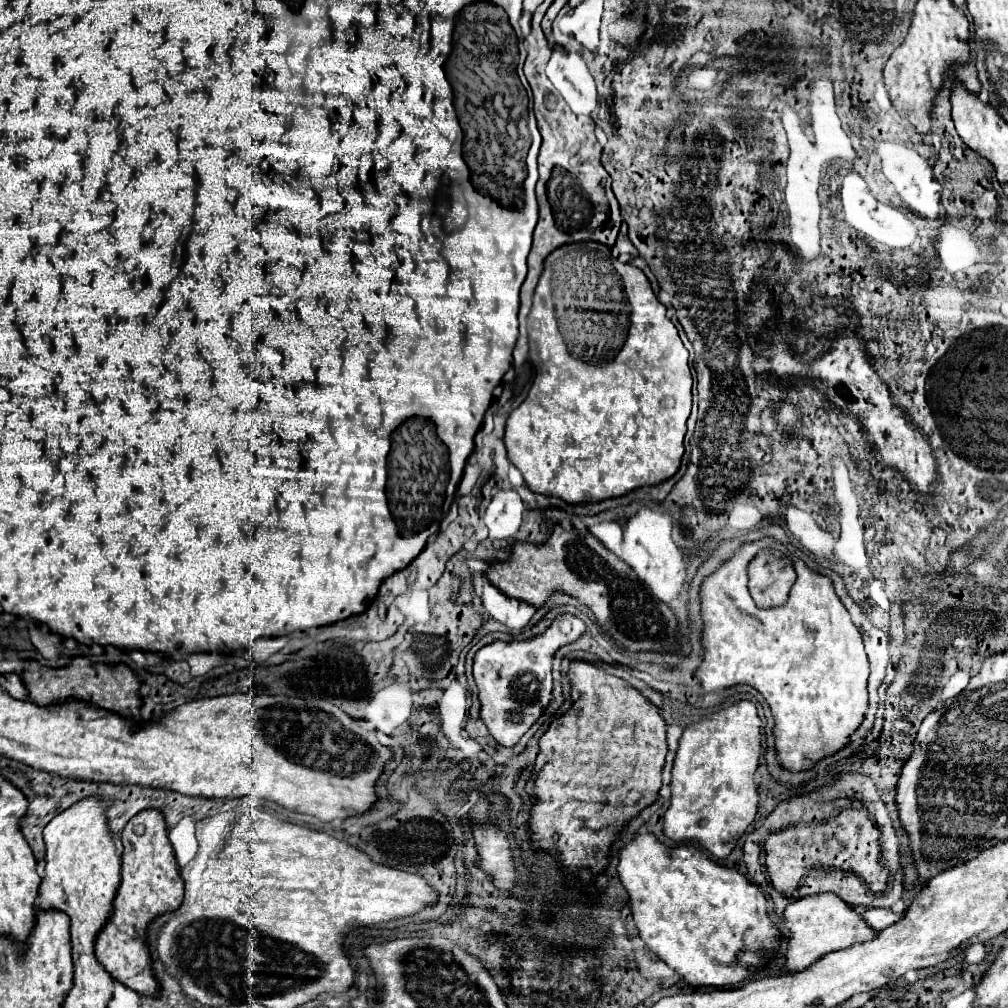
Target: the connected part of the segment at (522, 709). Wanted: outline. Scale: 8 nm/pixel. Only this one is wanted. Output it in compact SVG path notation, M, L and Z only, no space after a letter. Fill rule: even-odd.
M566 614L558 616L544 634L532 640L496 640L478 650L474 658L474 680L478 684L478 698L482 704L480 720L498 744L506 748L516 746L530 726L544 714L552 698L552 658L562 646L576 642L584 632L584 622L572 614Z

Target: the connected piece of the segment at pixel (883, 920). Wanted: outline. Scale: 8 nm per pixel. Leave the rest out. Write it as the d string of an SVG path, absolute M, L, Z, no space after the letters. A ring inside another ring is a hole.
M868 908L862 912L862 918L874 928L874 930L884 930L892 924L896 924L900 918L904 918L904 912L902 914L896 914L892 912L890 908Z

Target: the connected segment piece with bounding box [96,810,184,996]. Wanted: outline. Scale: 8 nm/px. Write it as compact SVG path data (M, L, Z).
M144 810L144 814L136 814L136 818L124 826L120 836L124 844L122 882L114 900L114 914L96 940L96 958L116 982L138 994L156 996L160 984L150 966L146 930L156 916L180 908L184 898L184 882L176 870L164 816L158 810Z

